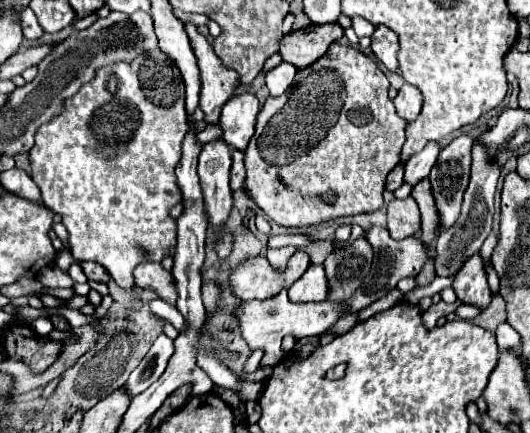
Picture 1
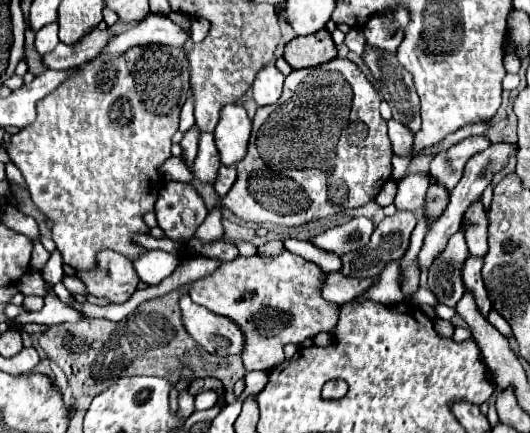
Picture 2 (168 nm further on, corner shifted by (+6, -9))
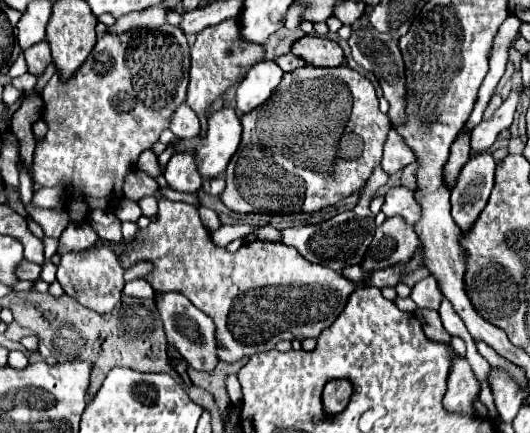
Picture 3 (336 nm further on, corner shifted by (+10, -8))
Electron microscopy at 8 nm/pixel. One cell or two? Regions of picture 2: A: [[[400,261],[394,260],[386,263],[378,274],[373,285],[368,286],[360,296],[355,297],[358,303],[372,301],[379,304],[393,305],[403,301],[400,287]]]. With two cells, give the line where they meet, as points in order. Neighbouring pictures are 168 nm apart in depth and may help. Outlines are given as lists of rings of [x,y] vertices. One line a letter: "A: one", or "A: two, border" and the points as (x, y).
A: one

